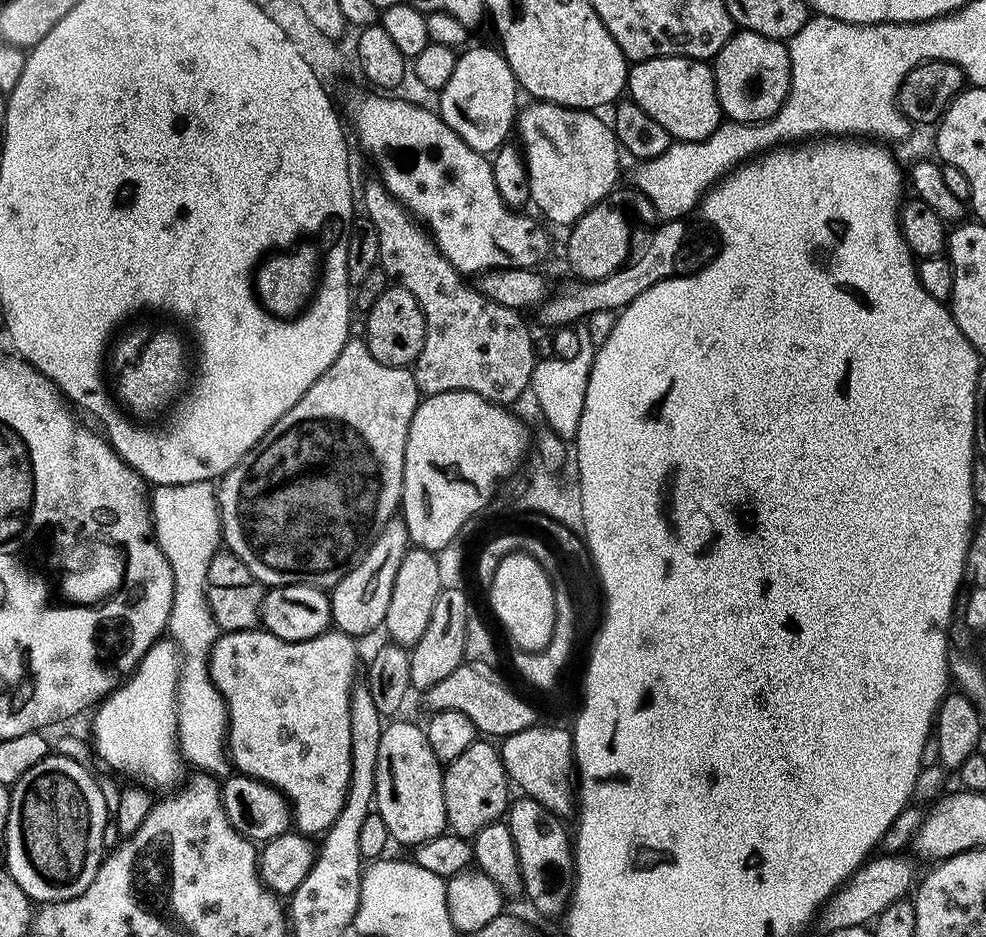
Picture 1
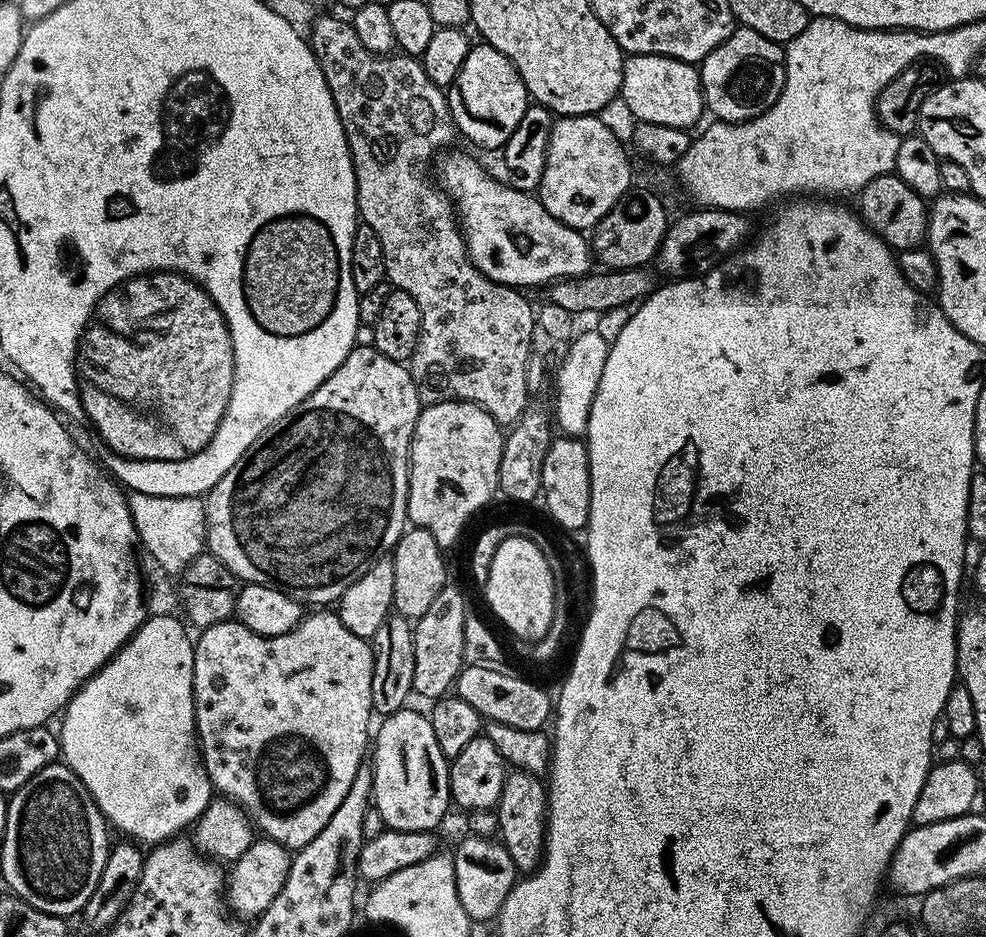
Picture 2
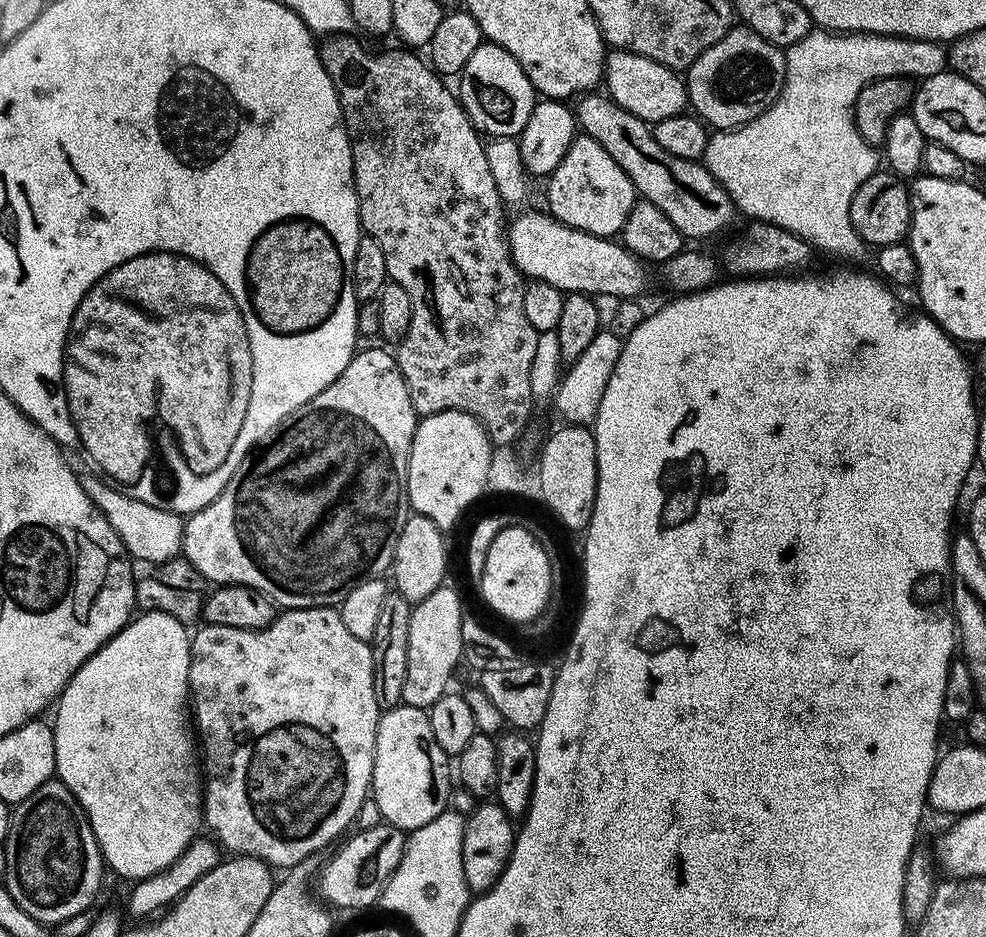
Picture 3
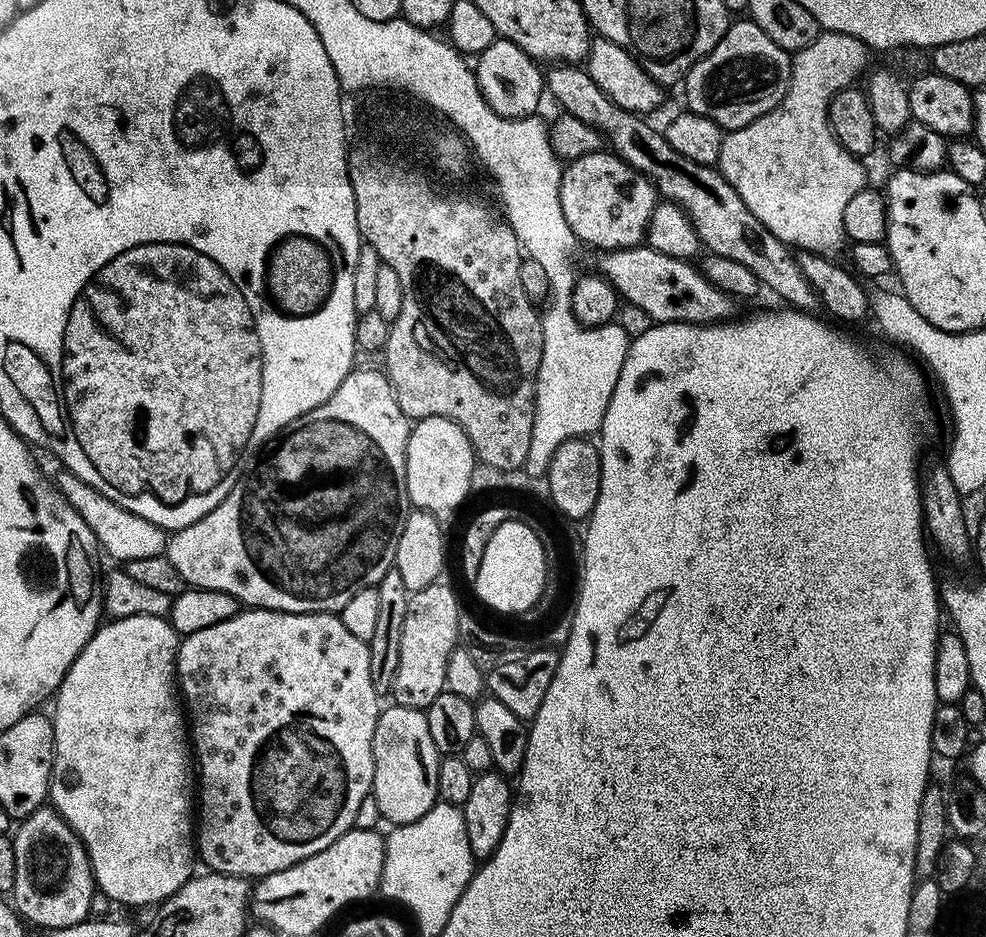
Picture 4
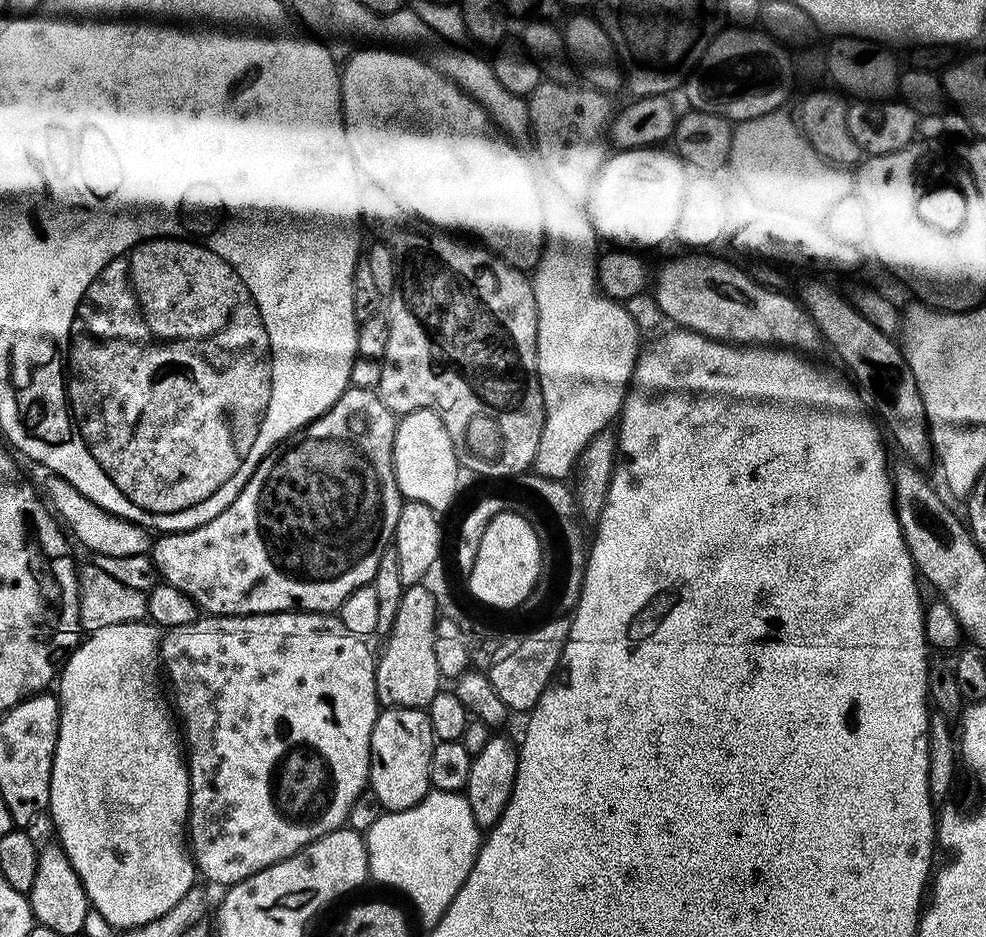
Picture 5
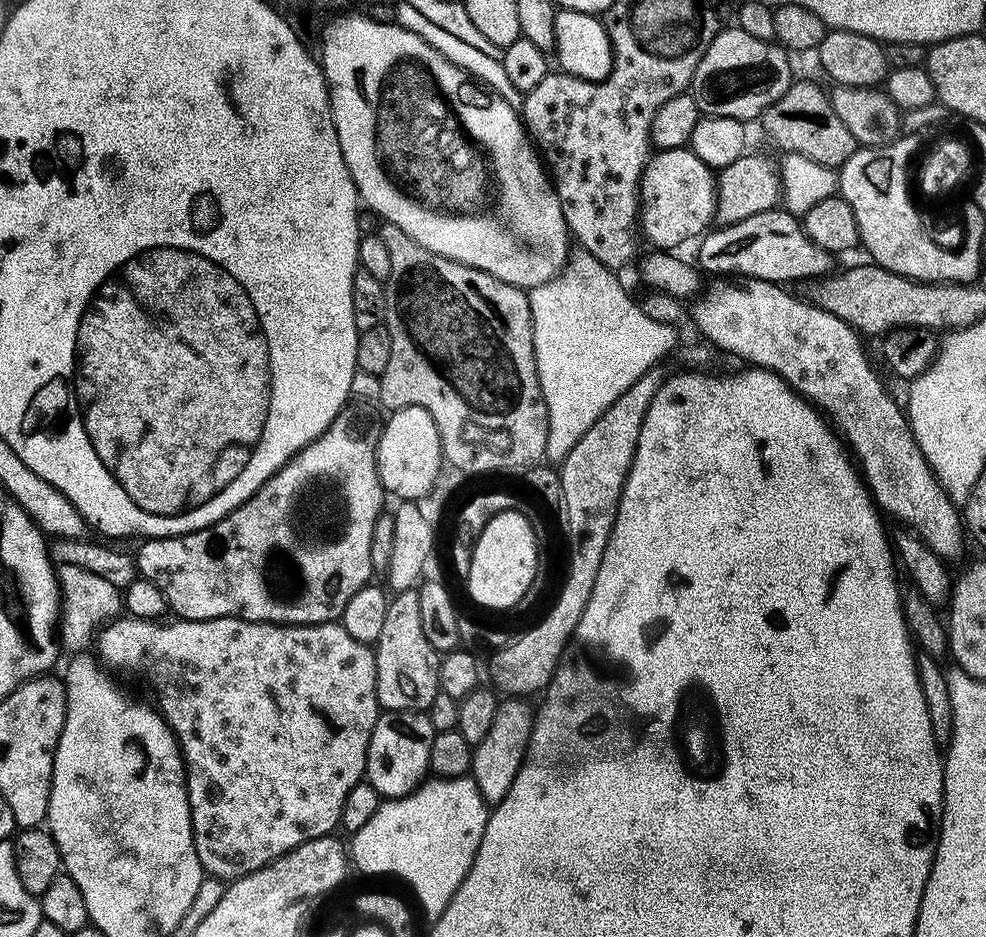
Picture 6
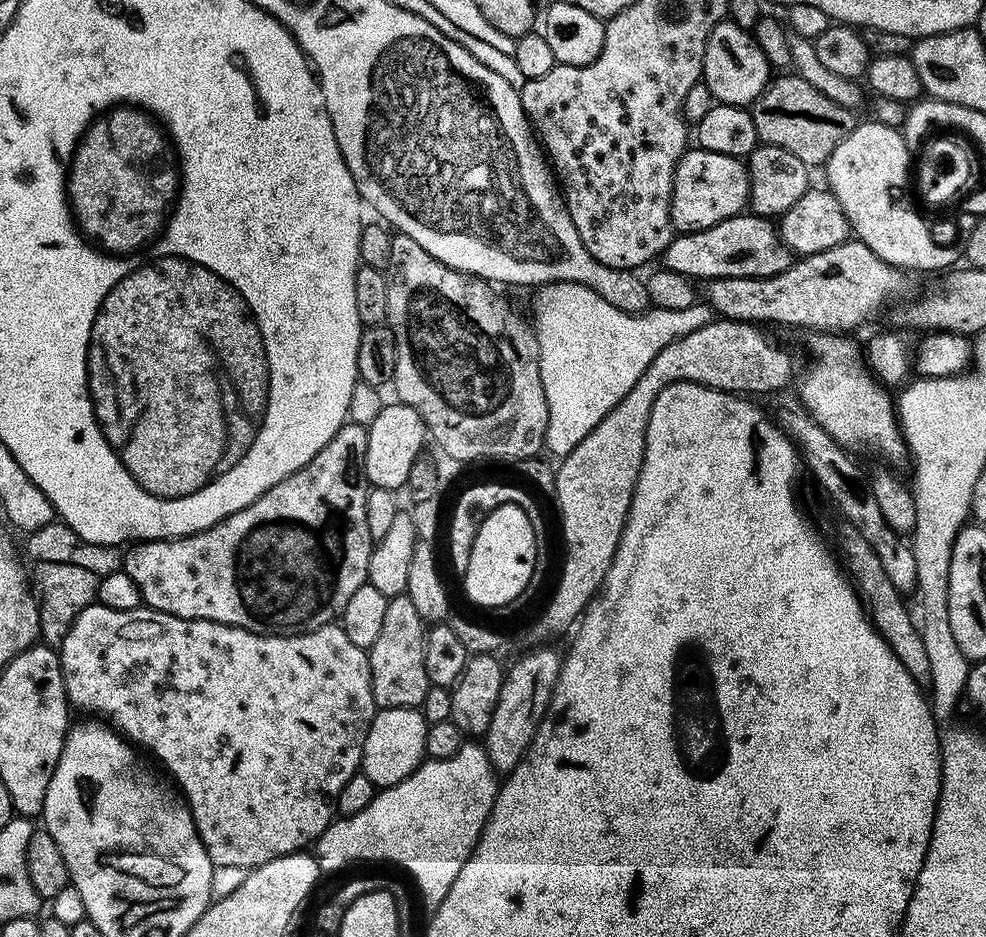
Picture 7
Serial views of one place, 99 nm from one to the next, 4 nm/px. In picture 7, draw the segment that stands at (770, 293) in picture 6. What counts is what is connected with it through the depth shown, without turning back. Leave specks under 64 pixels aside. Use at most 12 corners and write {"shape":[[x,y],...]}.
{"shape":[[812,332],[804,408],[843,449],[909,459],[889,389],[848,334]]}

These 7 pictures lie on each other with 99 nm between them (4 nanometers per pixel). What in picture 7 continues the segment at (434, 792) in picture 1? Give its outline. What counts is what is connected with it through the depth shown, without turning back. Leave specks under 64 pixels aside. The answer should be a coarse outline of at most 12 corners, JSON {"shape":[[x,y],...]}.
{"shape":[[380,708],[364,733],[362,774],[377,789],[424,763],[428,721]]}

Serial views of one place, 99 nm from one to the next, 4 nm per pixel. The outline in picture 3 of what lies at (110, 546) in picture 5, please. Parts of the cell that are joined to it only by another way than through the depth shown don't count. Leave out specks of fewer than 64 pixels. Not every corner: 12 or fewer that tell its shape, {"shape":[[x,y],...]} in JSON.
{"shape":[[80,476],[133,561],[181,555],[184,520]]}

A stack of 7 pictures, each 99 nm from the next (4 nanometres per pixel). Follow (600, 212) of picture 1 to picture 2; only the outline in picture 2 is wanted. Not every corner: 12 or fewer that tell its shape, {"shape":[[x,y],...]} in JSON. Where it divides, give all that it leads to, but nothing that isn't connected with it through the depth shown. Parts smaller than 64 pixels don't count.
{"shape":[[652,192],[625,199],[590,236],[605,269],[657,259],[670,223]]}

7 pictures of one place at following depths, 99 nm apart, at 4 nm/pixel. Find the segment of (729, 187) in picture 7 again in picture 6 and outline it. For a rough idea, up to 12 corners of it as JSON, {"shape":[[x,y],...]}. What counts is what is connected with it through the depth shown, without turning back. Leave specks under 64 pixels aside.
{"shape":[[691,148],[640,175],[638,227],[653,249],[703,237],[716,176]]}

